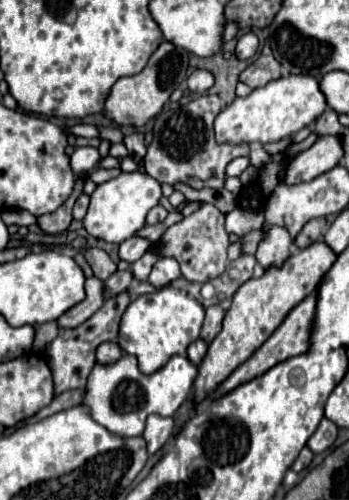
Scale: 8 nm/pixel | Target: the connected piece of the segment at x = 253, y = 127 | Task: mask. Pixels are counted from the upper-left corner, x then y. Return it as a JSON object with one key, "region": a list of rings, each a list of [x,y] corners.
{"region":[[[288,75],[254,89],[248,97],[236,97],[214,121],[218,143],[270,143],[286,139],[316,121],[328,103],[316,77]]]}

